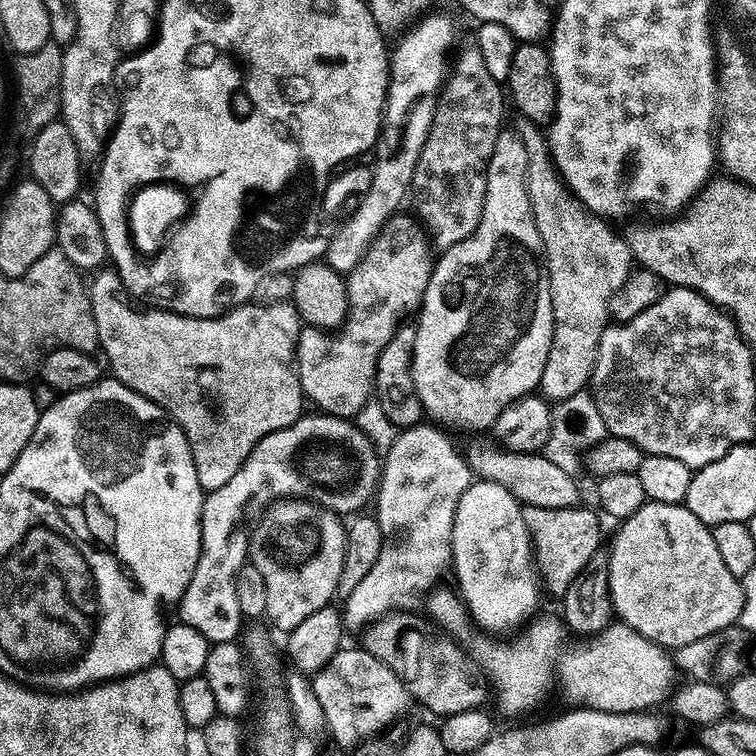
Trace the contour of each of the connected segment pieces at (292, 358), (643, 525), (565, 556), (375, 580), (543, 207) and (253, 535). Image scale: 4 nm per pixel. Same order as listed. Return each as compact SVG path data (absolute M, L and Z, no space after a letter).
M114 270L104 271L97 271L93 275L97 276L90 280L88 297L90 306L94 310L94 326L98 326L98 338L100 339L98 348L101 353L104 351L103 359L106 364L106 359L108 359L108 364L112 367L111 375L115 379L121 380L130 390L142 394L147 400L153 400L158 407L164 409L176 421L177 426L186 434L194 458L194 470L198 470L198 482L204 488L205 493L218 490L218 486L226 486L226 482L230 482L230 478L234 478L234 474L238 474L238 470L242 466L242 462L246 462L250 450L254 450L254 446L258 446L258 442L262 438L266 438L266 434L274 434L274 430L282 430L286 426L290 426L294 421L299 420L305 411L306 397L300 385L300 376L296 372L296 343L302 327L296 307L290 302L249 302L238 308L232 308L229 312L223 312L220 316L211 316L210 318L184 316L182 313L173 312L164 306L148 308L143 312L142 309L135 308L131 304L133 301L130 299L130 293L120 281L120 275Z
M657 500L646 502L617 528L620 529L607 554L612 610L623 624L661 648L675 650L686 646L686 642L706 638L706 634L731 628L739 621L744 605L741 577L730 574L730 569L722 562L711 527L694 518L694 514L690 514L683 504L667 504Z
M527 506L523 509L525 526L528 531L532 558L535 571L538 573L539 583L545 593L548 591L550 595L556 596L556 598L563 597L564 592L570 586L570 582L574 582L574 578L578 578L582 566L586 566L586 562L590 562L590 558L594 558L594 554L601 551L602 548L602 544L600 544L601 517L595 511L592 513L590 509L584 507L547 508L546 506Z
M421 422L413 428L403 429L395 442L386 449L374 497L374 515L382 526L382 550L378 553L378 562L374 562L370 574L366 574L366 578L362 578L360 585L354 589L354 594L343 601L345 629L362 630L384 613L397 611L401 606L407 605L404 603L411 596L431 589L440 574L452 564L451 530L454 527L454 512L459 498L474 481L474 473L468 467L467 459L452 445L452 440L447 435L451 436L431 423Z
M522 115L515 119L514 131L526 148L526 190L530 194L534 226L538 226L538 238L542 238L552 303L550 354L546 354L538 392L549 402L559 402L589 387L598 342L610 323L608 303L624 284L634 261L627 239L621 233L619 236L605 217L585 208L568 191L552 161L545 133Z
M299 498L277 499L269 504L255 521L248 537L248 560L266 582L264 616L272 619L273 626L281 628L281 633L291 632L294 626L299 626L302 618L310 618L314 610L322 610L333 603L338 586L338 574L342 574L345 527L345 521L337 513L331 512L329 508L323 508L314 500Z

